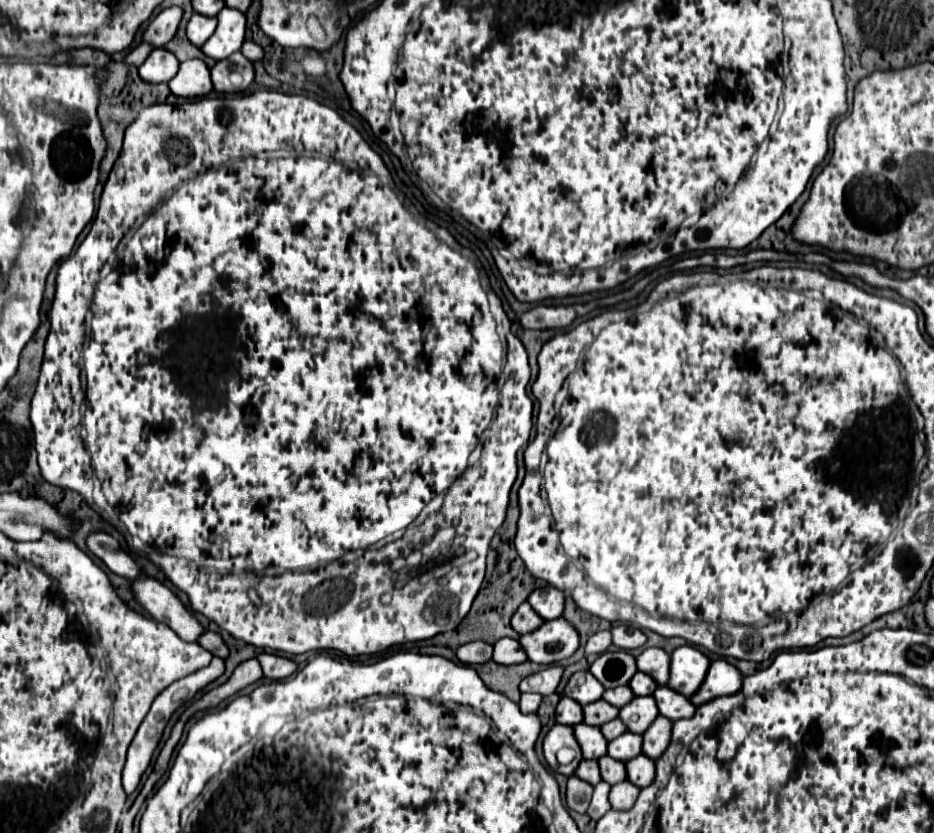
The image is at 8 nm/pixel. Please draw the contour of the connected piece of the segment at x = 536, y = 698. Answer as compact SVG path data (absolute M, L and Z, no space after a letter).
M521 694L521 700L519 700L521 712L525 712L525 714L527 714L527 712L537 712L541 698L543 698L543 696L539 696L539 694Z

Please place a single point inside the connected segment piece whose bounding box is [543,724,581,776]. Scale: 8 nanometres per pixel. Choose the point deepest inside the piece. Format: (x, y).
(559, 736)

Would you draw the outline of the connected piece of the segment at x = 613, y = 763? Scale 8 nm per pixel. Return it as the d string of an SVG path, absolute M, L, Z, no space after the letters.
M603 756L603 758L599 758L599 768L601 768L601 778L611 786L627 780L625 764L619 760L611 760L609 756Z

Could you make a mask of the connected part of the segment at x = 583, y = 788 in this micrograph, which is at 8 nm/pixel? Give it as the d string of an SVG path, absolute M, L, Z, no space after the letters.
M571 776L567 782L567 806L575 812L585 812L589 802L591 802L591 794L593 794L593 786L579 780L577 776Z

